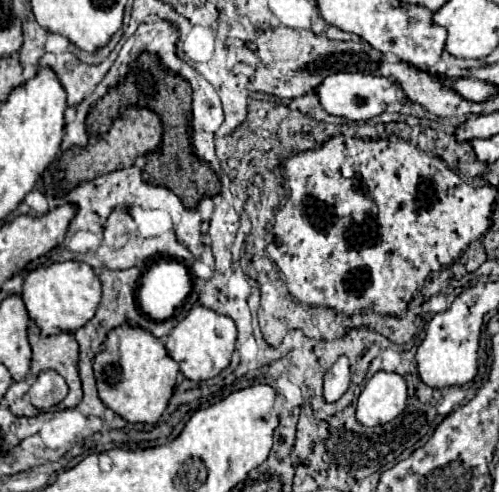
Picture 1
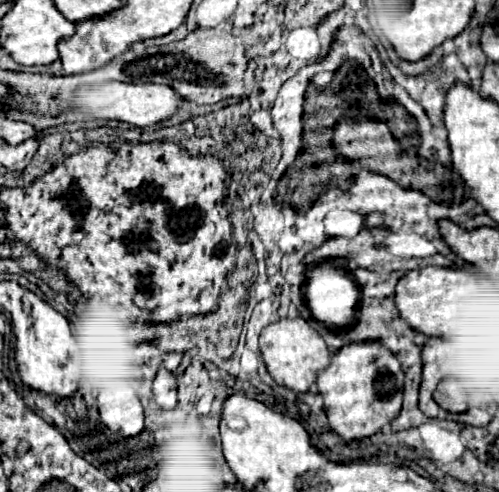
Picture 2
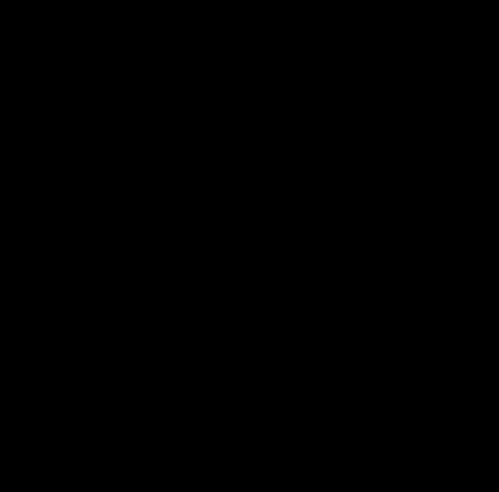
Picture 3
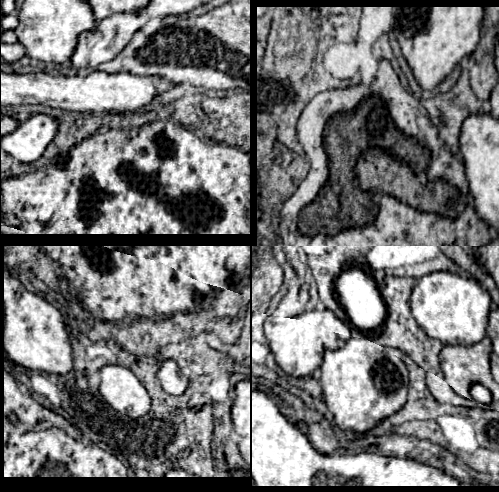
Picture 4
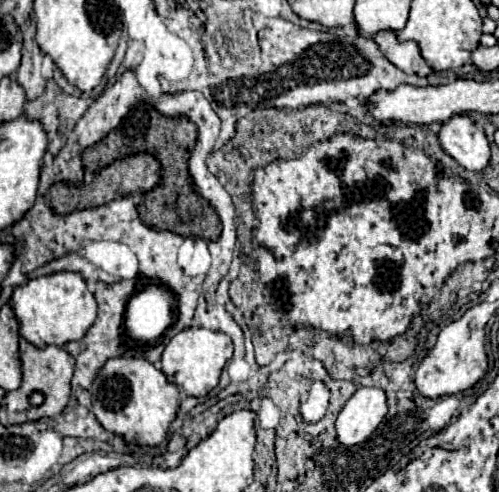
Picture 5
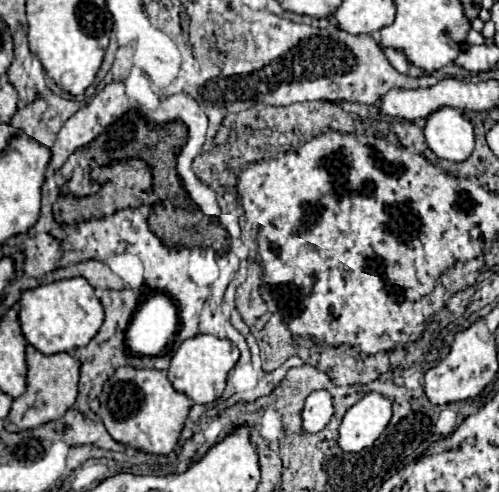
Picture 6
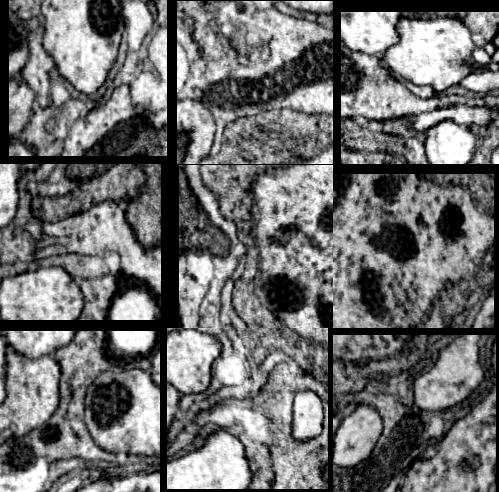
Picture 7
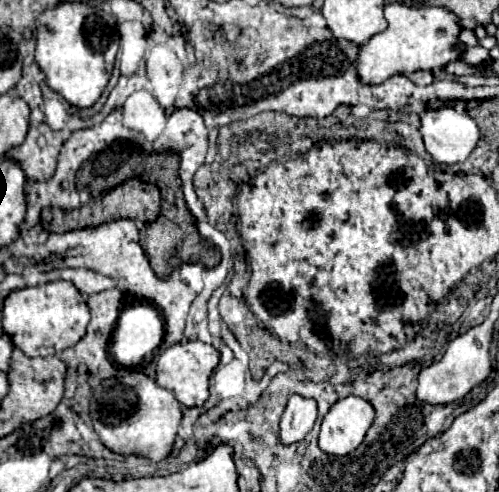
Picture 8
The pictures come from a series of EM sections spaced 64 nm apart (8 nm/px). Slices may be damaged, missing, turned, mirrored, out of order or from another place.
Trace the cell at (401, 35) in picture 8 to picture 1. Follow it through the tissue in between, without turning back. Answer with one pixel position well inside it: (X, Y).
(475, 26)

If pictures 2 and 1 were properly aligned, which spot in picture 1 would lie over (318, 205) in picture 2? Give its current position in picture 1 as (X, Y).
(173, 209)

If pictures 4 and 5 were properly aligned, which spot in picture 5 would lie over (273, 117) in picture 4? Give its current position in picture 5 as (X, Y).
(246, 112)

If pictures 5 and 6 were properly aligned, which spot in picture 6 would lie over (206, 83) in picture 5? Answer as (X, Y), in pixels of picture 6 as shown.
(197, 80)

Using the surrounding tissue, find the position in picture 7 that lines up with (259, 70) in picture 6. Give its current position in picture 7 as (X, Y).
(274, 72)

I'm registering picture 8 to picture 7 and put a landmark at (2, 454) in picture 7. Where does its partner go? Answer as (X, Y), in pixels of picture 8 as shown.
(8, 441)

